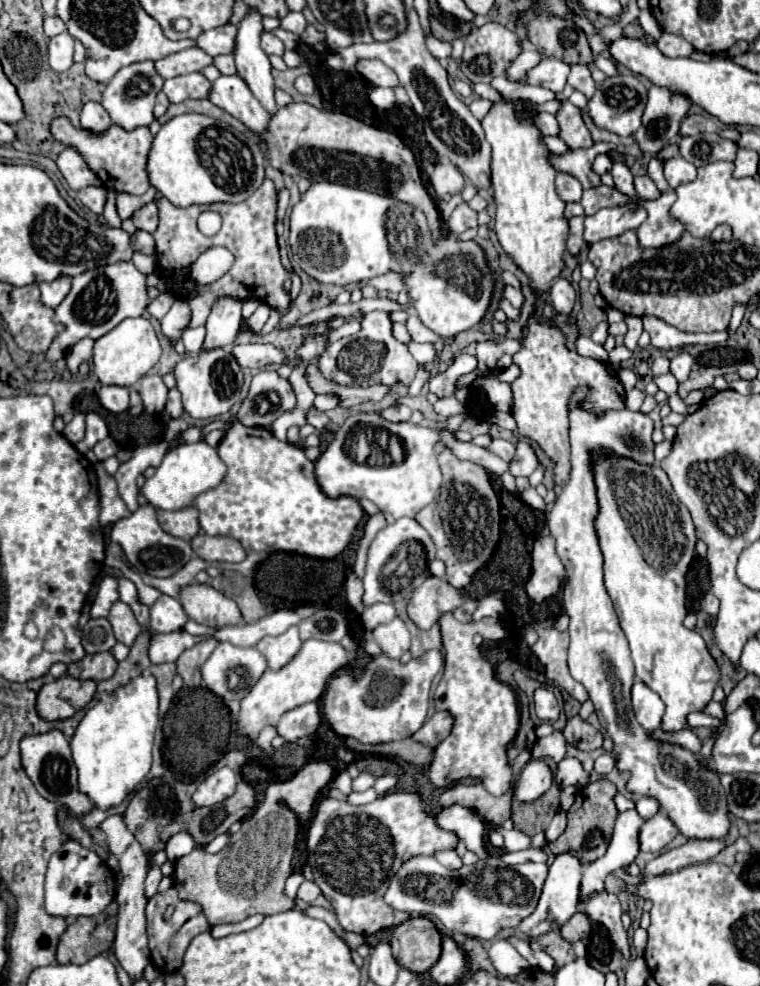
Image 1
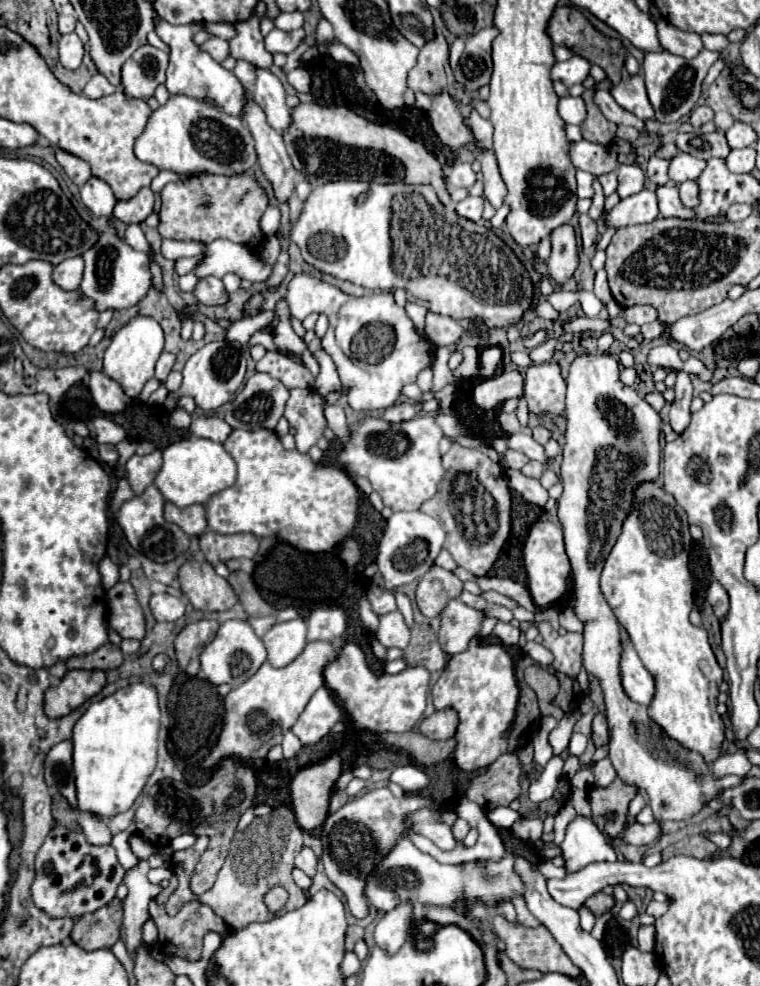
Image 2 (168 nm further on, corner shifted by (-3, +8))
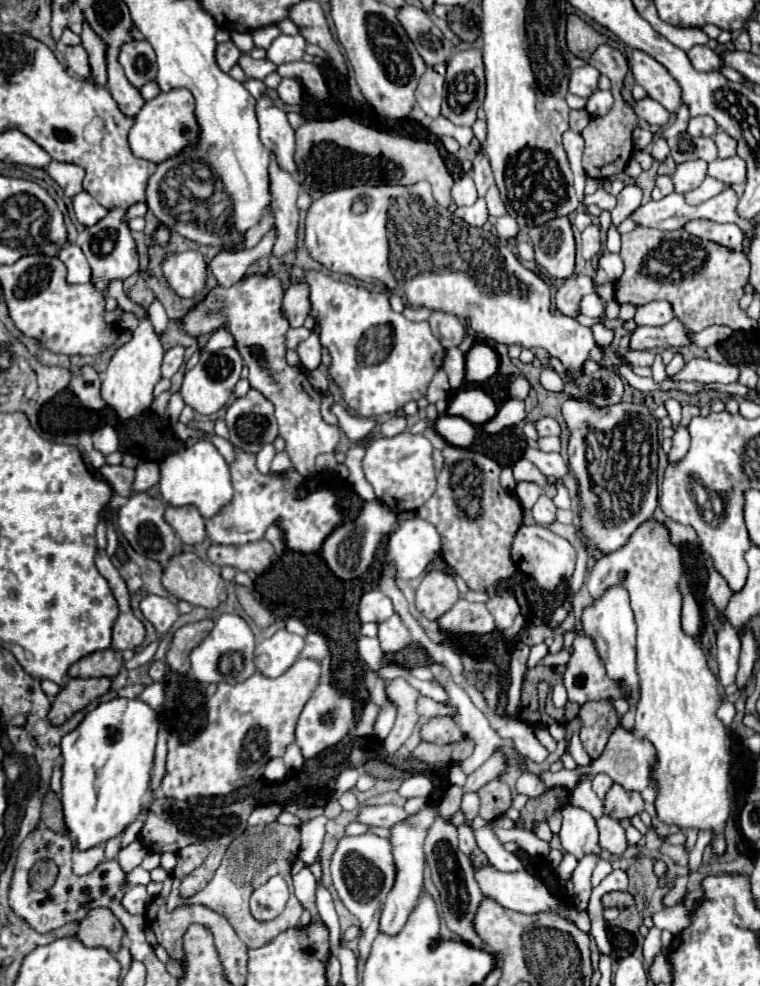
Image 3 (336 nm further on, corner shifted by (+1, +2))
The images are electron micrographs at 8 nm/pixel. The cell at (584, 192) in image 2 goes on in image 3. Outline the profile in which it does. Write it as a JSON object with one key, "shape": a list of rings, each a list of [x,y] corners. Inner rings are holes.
{"shape":[[[599,188],[595,194],[591,196],[585,196],[585,204],[597,204],[601,208],[607,208],[607,210],[613,210],[615,208],[615,196],[611,196],[609,192],[605,192],[603,188]]]}

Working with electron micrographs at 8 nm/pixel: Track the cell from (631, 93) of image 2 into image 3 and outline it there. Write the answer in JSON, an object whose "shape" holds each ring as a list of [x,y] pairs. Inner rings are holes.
{"shape":[[[645,98],[645,100],[639,100],[635,106],[633,106],[635,114],[643,120],[647,120],[649,124],[657,124],[657,126],[667,126],[669,120],[671,120],[671,114],[659,106],[659,102],[651,100],[651,98]]]}

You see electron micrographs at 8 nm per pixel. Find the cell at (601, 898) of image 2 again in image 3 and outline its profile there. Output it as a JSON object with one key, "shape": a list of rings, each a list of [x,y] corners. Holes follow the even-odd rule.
{"shape":[[[617,890],[617,892],[609,892],[609,894],[603,896],[605,908],[627,908],[627,906],[633,906],[633,904],[635,904],[635,900],[629,892]]]}

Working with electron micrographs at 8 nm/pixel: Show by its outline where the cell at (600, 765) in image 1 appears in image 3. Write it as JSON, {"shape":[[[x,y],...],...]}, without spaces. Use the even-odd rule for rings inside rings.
{"shape":[[[597,774],[591,778],[591,784],[593,784],[593,792],[599,796],[599,798],[605,798],[605,794],[609,792],[613,780],[607,776],[607,774]]]}

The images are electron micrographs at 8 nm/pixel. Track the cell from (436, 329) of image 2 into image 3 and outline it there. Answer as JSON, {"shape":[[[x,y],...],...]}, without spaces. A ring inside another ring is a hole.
{"shape":[[[435,310],[435,312],[431,312],[429,324],[431,324],[433,334],[441,340],[441,344],[445,348],[459,346],[461,340],[465,338],[465,326],[463,326],[463,322],[455,314]]]}

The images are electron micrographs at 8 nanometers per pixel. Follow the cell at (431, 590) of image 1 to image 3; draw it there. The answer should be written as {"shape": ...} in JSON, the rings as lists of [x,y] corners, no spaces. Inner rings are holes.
{"shape":[[[429,570],[417,588],[415,600],[419,612],[423,612],[429,620],[437,620],[459,600],[459,590],[449,574]]]}

